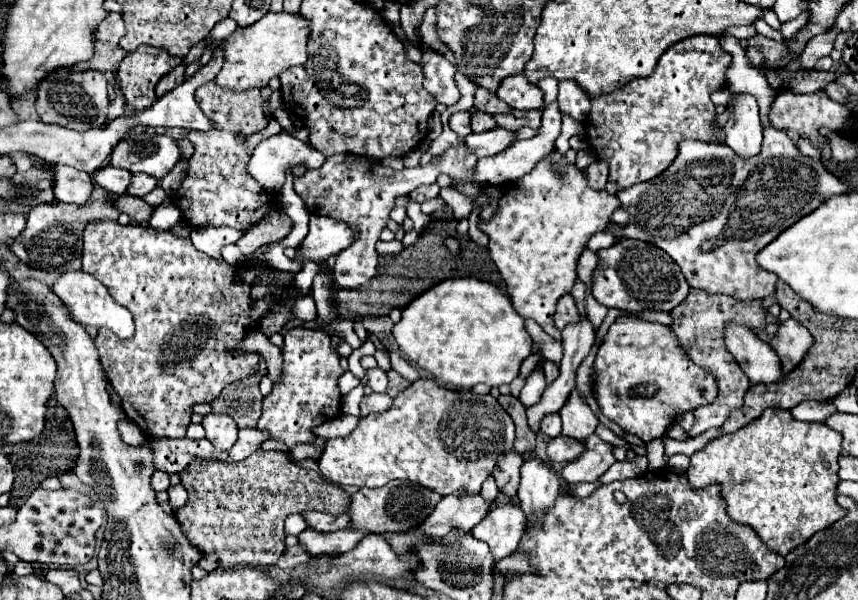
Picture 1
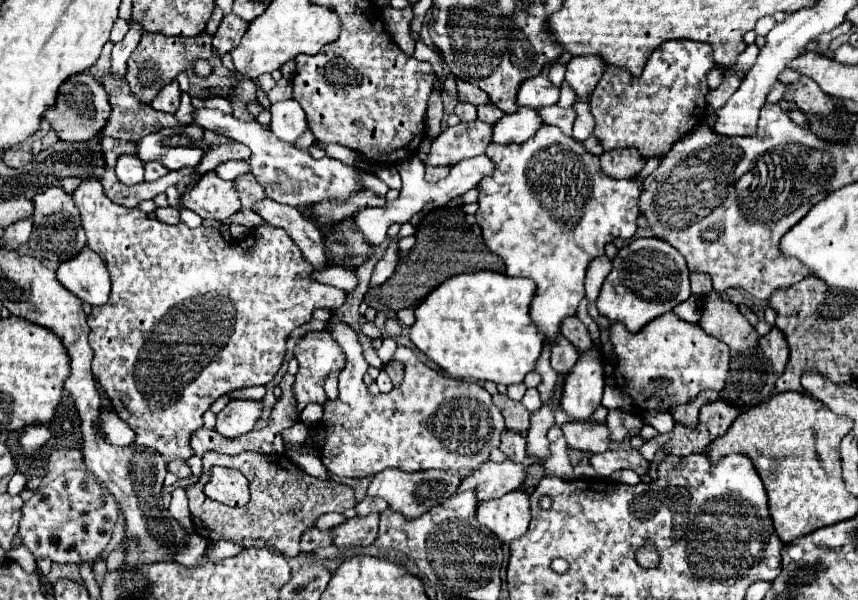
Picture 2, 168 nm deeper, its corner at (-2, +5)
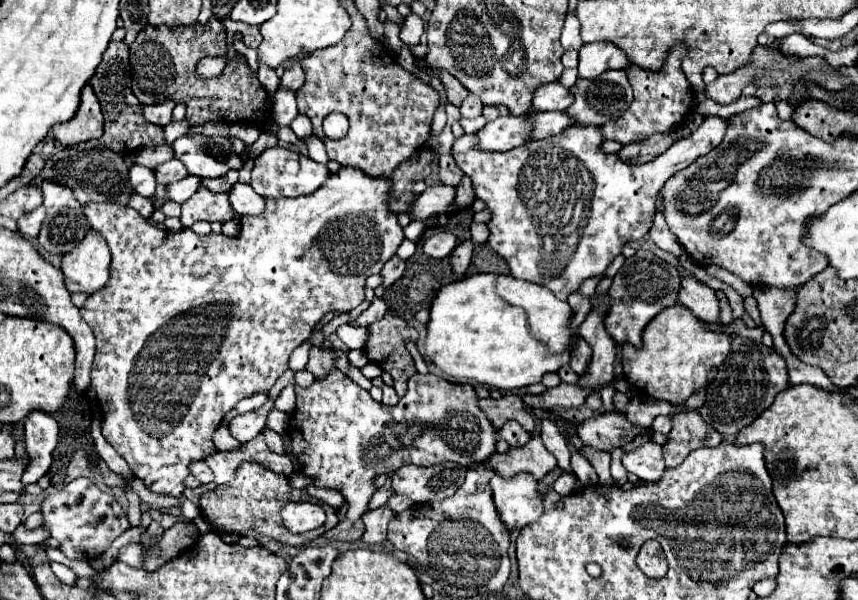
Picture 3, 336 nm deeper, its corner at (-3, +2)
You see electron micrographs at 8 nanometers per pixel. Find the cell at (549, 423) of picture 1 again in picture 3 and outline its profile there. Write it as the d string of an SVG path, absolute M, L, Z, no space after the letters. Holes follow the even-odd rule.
M562 474L562 476L556 480L554 490L556 490L560 496L568 496L568 494L572 492L574 482L576 482L576 476L572 476L572 474Z

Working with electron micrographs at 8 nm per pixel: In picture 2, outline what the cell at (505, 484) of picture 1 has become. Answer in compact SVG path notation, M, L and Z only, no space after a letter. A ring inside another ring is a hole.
M503 431L499 449L501 449L501 451L507 455L507 459L511 459L513 463L523 463L525 457L527 457L527 451L525 451L525 437L523 437L521 433Z

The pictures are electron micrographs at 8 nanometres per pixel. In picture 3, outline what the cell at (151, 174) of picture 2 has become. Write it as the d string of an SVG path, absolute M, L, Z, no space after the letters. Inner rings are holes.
M172 158L170 162L166 162L166 164L162 164L162 166L156 168L156 182L164 184L164 186L170 184L170 182L182 180L182 178L186 178L186 176L190 176L190 172L188 172L186 166L184 166L182 162L178 162L176 158Z

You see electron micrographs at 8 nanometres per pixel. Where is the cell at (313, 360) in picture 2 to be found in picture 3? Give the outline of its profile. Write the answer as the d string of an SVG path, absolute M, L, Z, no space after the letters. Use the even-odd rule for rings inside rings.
M322 348L310 350L310 360L306 364L308 372L312 372L316 378L322 378L334 368L336 366L334 366L334 352L332 350L322 350Z

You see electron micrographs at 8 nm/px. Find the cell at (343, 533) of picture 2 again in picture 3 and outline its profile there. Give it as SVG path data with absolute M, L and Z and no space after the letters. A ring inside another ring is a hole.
M388 506L376 508L376 510L368 510L362 520L366 524L366 532L362 536L362 540L366 544L376 544L376 542L384 542L386 540L386 526L388 522L396 516L394 510L390 510Z

